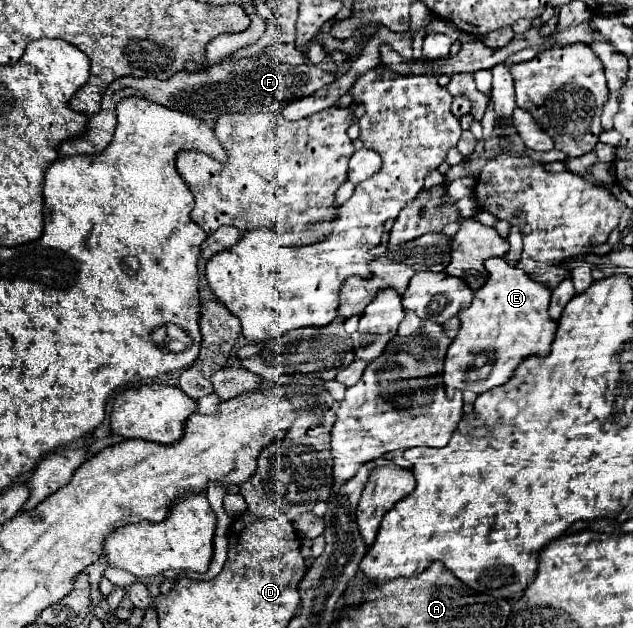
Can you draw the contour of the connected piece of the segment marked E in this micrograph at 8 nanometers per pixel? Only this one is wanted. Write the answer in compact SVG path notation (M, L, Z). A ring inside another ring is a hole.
M501 258L485 260L485 270L489 272L489 280L473 292L471 304L457 314L461 326L447 350L443 370L447 394L453 394L453 390L473 390L481 394L505 384L523 358L531 354L549 354L555 338L557 322L549 320L547 312L551 298L549 286L533 280ZM469 354L473 354L471 362ZM479 354L485 354L483 364Z

